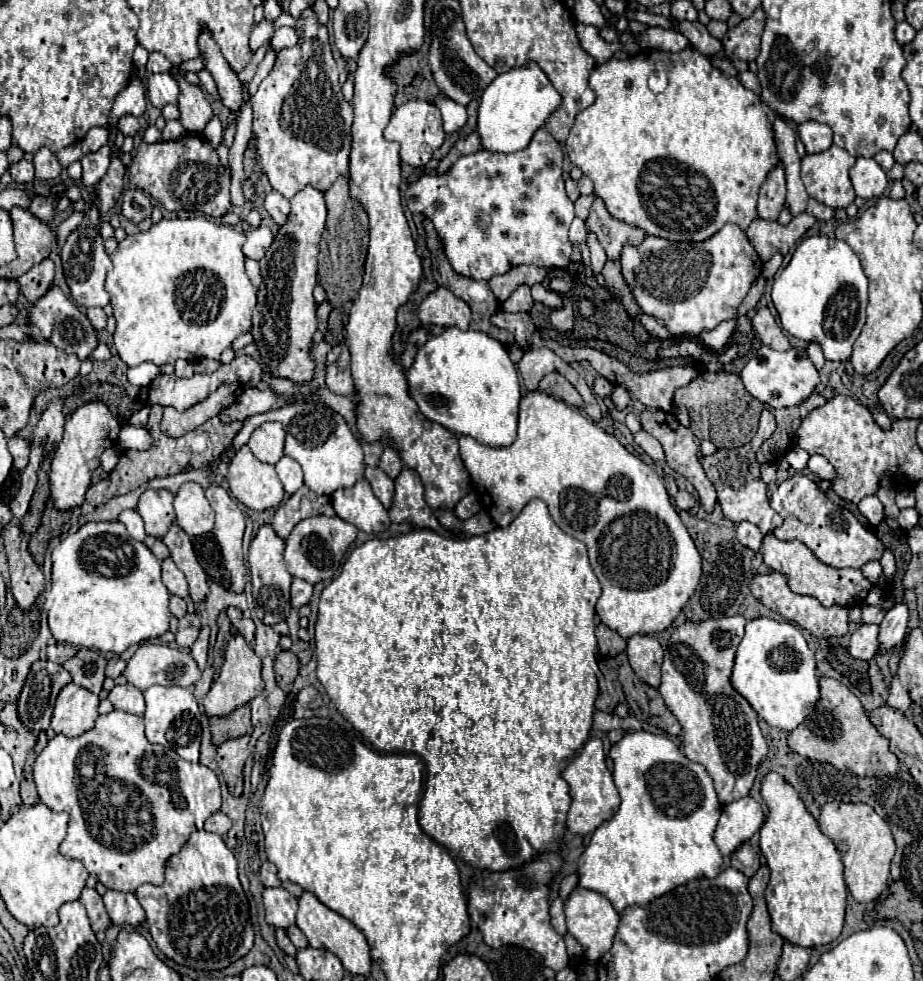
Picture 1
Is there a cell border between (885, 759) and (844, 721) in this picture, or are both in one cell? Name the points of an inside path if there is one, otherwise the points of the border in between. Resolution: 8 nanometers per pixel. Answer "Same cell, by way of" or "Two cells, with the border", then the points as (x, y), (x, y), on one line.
Same cell, by way of (871, 749)

